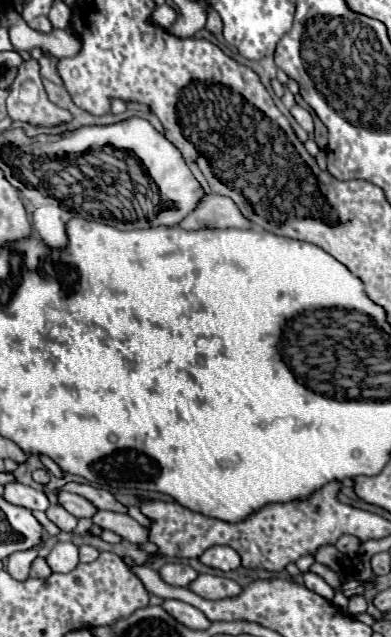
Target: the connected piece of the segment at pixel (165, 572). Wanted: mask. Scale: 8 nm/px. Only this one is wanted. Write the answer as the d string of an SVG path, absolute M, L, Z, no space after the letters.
M167 563L161 571L159 571L161 579L171 583L171 585L177 585L177 587L187 587L189 583L193 583L197 579L197 571L189 565L181 565L181 563Z

